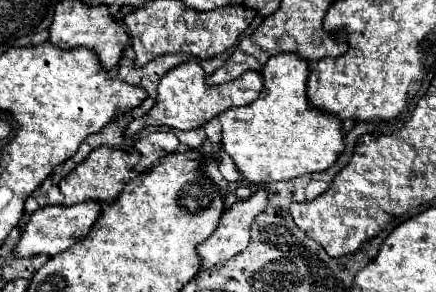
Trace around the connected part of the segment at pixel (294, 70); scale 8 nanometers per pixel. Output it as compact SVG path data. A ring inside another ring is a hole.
M292 52L272 56L262 70L264 88L258 100L248 106L228 108L218 116L222 122L222 146L234 158L248 184L268 184L324 172L344 152L342 120L316 110L306 98L308 70L308 60L292 56Z

